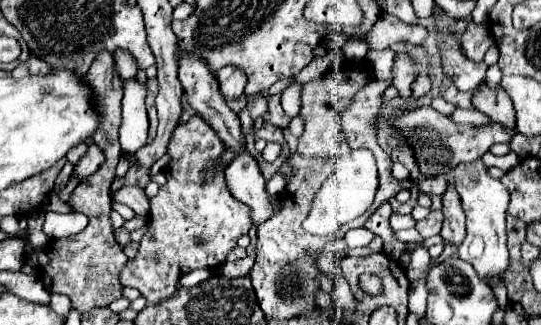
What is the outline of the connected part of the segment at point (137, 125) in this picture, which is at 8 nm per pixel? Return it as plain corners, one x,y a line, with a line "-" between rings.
129,78
123,86
123,100
121,100
121,126
119,126
119,140
121,150
135,154
139,148
147,144
147,110
145,110
145,82
137,78

